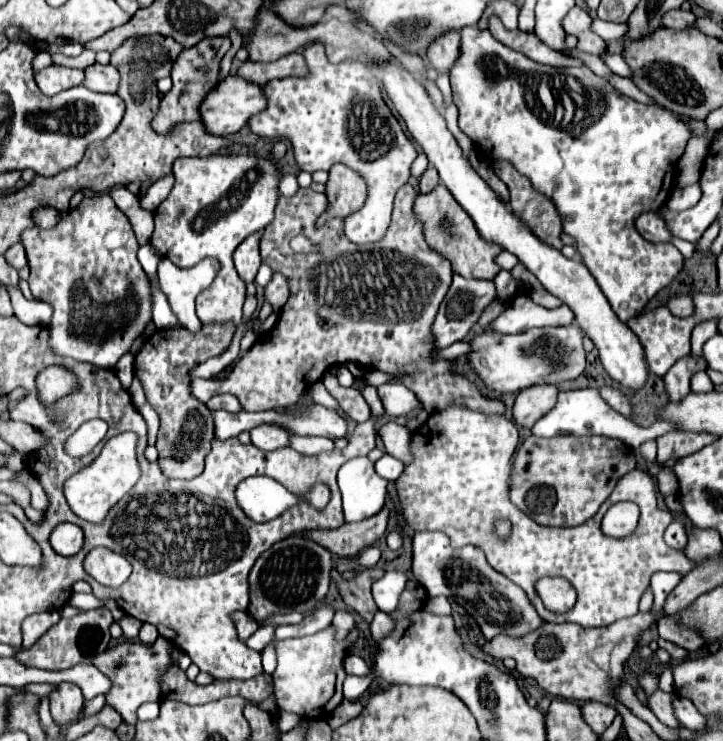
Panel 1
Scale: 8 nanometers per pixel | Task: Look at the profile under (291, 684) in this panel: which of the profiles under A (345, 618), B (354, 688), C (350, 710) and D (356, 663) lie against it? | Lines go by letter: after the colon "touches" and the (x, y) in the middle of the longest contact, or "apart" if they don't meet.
A: touches (337, 635)
B: touches (342, 687)
C: touches (335, 708)
D: touches (344, 664)

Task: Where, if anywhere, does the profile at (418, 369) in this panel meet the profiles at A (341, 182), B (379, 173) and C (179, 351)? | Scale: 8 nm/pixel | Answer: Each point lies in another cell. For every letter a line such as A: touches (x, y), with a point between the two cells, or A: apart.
A: touches (328, 203)
B: touches (348, 238)
C: touches (193, 395)

